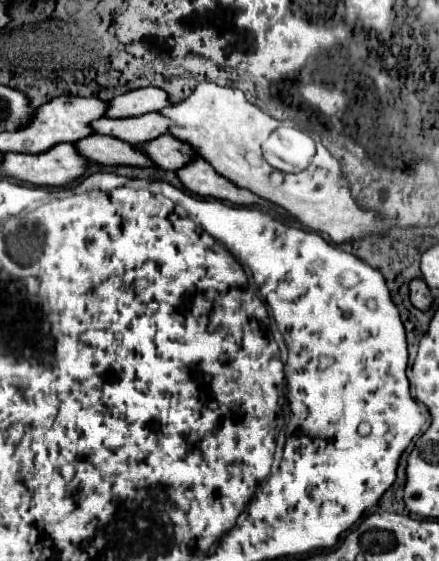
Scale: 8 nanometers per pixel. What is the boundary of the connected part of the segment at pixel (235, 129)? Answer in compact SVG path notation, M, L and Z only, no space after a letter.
M201 82L185 100L175 104L169 102L159 112L173 122L169 134L189 144L195 154L207 160L221 176L231 180L235 186L247 188L259 198L287 210L307 228L327 234L335 244L351 238L363 238L367 234L383 232L389 228L387 220L377 216L377 212L363 212L359 208L349 192L347 180L341 176L339 162L325 150L319 136L315 136L317 154L311 166L307 166L299 174L283 174L281 184L271 182L271 174L275 172L275 168L265 162L261 144L263 138L269 138L269 134L275 130L275 120L267 116L259 106L251 104L245 98L243 90L219 86L215 82Z

